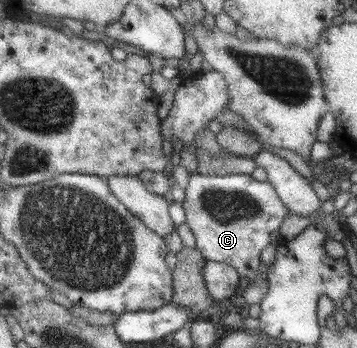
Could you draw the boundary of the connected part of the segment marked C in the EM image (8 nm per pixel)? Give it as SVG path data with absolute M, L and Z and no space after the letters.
M189 175L182 207L184 222L195 239L194 248L205 259L224 263L237 270L239 277L258 281L259 254L268 244L269 235L278 231L279 223L290 214L268 182L259 182L250 175Z

